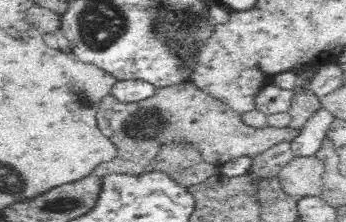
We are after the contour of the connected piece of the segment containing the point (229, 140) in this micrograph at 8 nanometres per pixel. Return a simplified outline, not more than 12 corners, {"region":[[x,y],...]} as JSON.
{"region":[[191,80],[129,103],[128,150],[94,169],[138,176],[160,144],[219,167],[253,160],[302,126],[247,126]]}

